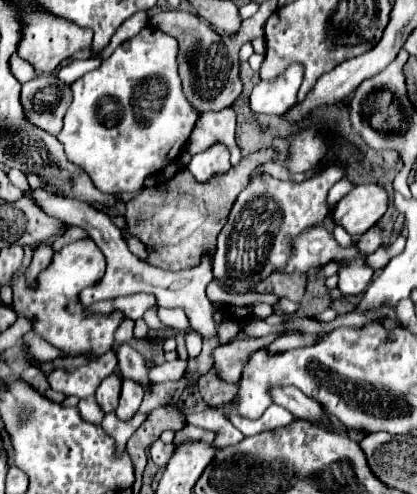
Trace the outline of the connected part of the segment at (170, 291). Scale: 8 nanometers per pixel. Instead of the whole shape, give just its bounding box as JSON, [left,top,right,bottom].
[32,190,218,338]

